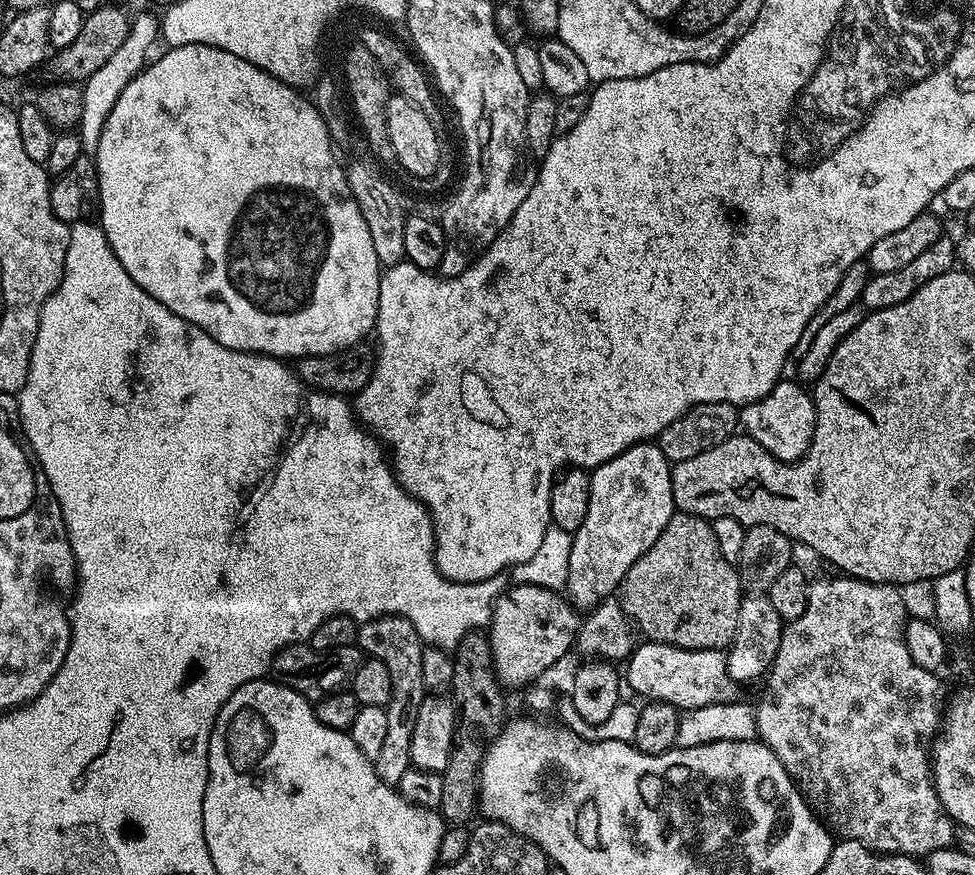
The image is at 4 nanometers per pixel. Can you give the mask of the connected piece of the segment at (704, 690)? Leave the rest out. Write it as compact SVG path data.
M640 642L629 657L626 684L648 702L673 704L678 710L711 704L731 704L737 699L738 685L728 673L728 657L723 651L707 648L690 650L669 644Z

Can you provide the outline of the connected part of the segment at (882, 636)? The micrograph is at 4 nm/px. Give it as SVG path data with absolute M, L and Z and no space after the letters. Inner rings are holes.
M839 578L840 580L820 580L808 589L808 601L802 618L787 621L780 633L778 654L774 658L770 671L767 673L768 688L776 700L768 700L761 708L755 709L756 730L759 739L782 762L788 777L796 783L796 788L803 794L804 801L817 817L837 837L845 840L857 840L870 849L885 854L910 856L913 858L927 857L930 852L939 848L947 848L953 843L952 828L954 821L945 814L940 806L940 799L932 783L930 767L930 745L937 735L942 722L942 696L940 700L940 676L926 670L910 658L910 650L906 650L904 642L904 626L906 615L902 604L902 594L895 584L872 584L869 580L855 578Z

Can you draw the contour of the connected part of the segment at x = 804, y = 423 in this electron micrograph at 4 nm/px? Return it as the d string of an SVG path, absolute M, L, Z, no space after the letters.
M777 380L770 394L766 394L755 404L743 405L738 412L743 431L758 441L771 456L785 462L795 462L804 457L816 425L816 407L809 389L803 383L793 380Z

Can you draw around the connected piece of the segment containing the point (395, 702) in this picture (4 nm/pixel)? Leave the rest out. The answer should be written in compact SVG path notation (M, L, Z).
M397 615L379 616L376 620L363 621L358 628L358 644L371 659L378 662L386 662L386 670L390 670L392 693L390 694L390 702L387 707L388 727L386 739L382 746L382 754L378 754L378 758L374 763L376 765L376 773L381 782L396 786L399 785L402 774L406 774L406 770L412 767L410 742L414 738L414 722L418 718L418 706L422 706L426 695L424 679L422 678L422 654L424 653L425 645L421 641L418 630L414 630L412 623L406 617Z

